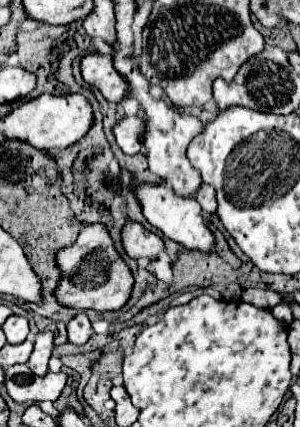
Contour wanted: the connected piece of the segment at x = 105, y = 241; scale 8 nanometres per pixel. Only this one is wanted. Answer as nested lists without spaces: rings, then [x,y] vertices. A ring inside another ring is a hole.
[[[102,224],[84,226],[78,240],[70,248],[58,252],[56,262],[62,270],[62,278],[56,288],[56,298],[60,304],[78,310],[92,308],[98,312],[106,312],[120,310],[128,302],[134,286],[134,276],[116,252],[112,238],[106,232],[106,228],[102,228]]]

